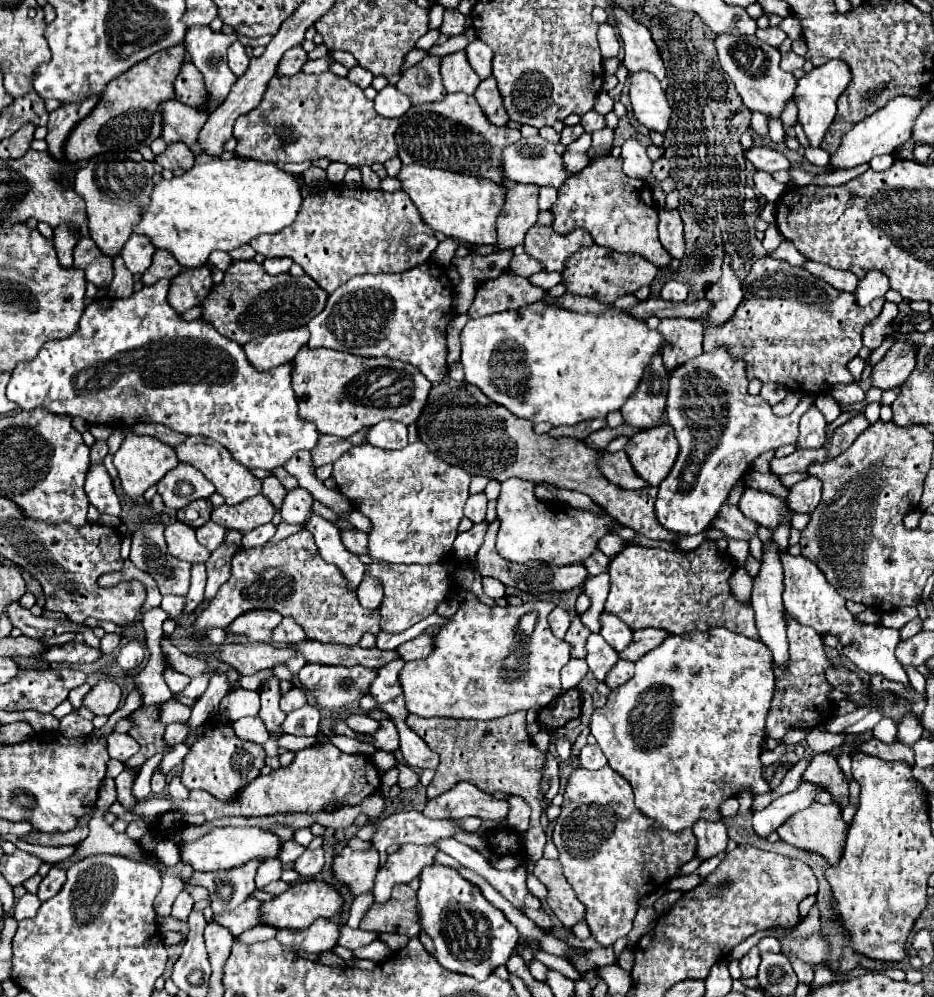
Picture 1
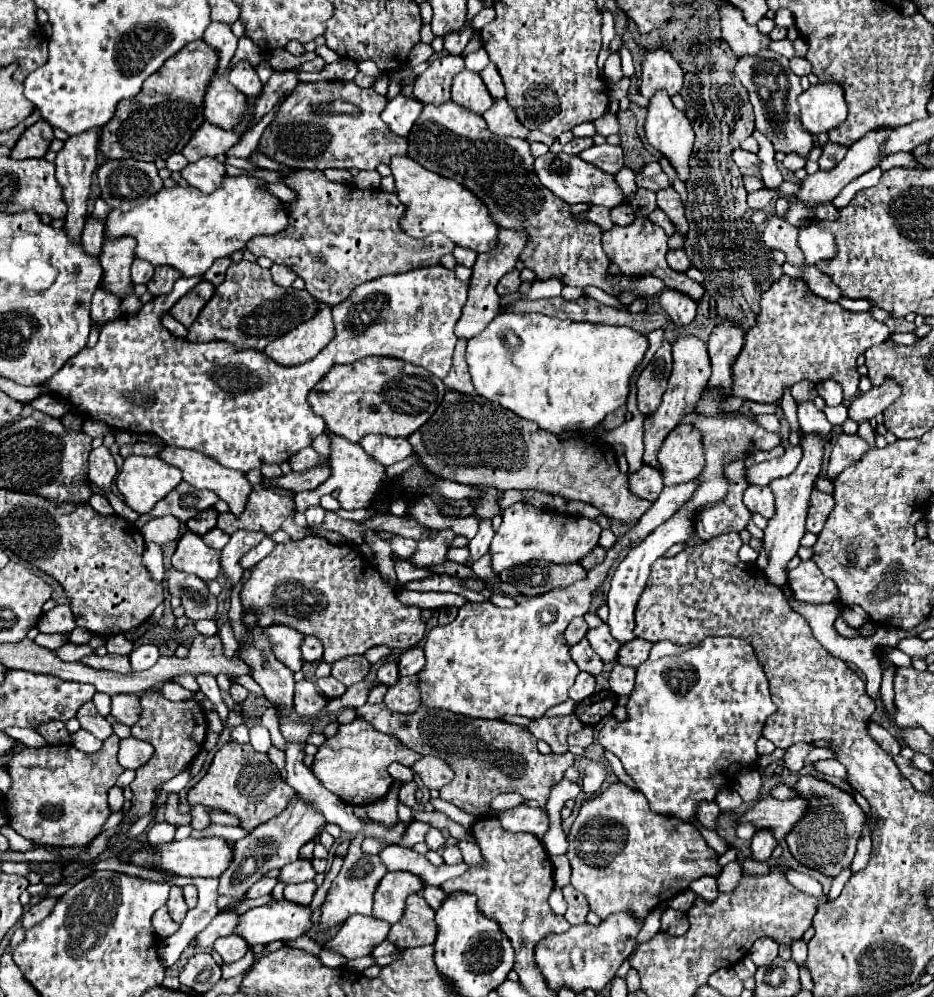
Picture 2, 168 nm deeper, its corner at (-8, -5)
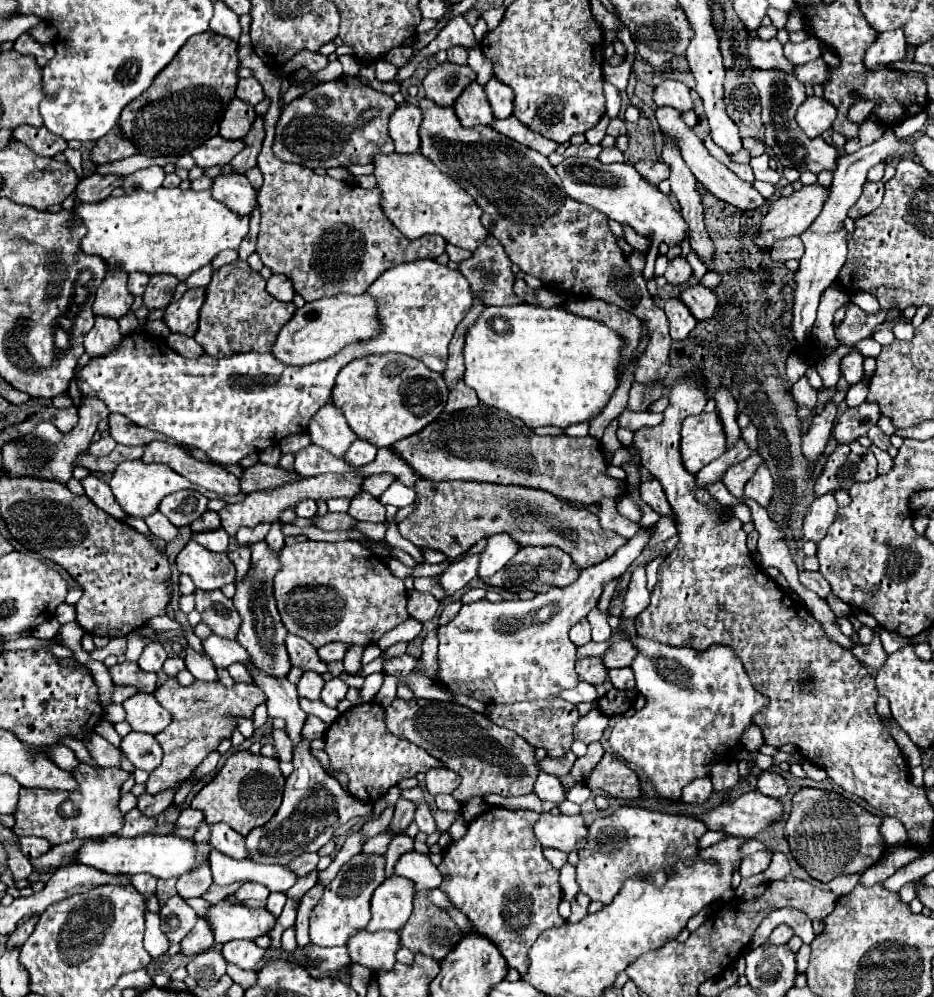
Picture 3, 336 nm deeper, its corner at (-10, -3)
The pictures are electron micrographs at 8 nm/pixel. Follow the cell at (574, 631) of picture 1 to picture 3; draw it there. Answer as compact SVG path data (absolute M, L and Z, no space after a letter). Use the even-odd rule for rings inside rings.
M598 656L592 658L584 658L584 660L576 660L576 674L580 676L580 680L586 680L590 684L602 684L606 680L606 668L602 664L602 660Z

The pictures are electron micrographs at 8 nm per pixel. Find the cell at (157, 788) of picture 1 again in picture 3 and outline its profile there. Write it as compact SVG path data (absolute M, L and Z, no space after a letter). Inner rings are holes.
M182 808L180 816L176 820L176 826L184 826L184 828L196 828L204 822L204 814L194 810L194 808Z

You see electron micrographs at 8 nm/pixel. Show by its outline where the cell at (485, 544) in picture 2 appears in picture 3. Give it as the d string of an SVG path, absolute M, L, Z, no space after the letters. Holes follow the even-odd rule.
M472 554L464 560L460 560L458 564L450 564L444 574L440 576L440 586L446 590L446 594L454 594L456 590L464 588L478 572L478 564L480 564L480 554Z

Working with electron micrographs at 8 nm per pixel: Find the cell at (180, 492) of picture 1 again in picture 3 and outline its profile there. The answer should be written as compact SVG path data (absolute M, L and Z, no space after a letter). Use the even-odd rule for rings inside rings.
M182 490L168 494L158 508L174 526L190 526L198 516L208 510L208 498L198 490Z

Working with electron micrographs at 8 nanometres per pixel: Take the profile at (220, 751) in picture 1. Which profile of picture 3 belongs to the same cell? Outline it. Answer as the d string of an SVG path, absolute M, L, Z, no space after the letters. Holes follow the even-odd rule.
M238 750L228 756L220 772L192 798L190 806L198 808L206 816L206 824L224 822L242 836L252 828L264 826L280 808L284 794L284 776L276 758L252 754L250 750Z

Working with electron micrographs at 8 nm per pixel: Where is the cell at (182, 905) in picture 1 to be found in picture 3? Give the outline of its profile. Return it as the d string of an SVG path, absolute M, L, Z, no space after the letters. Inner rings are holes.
M204 864L200 866L198 870L190 872L190 874L184 874L178 878L178 894L182 898L198 898L202 896L208 888L212 886L212 874L210 874L210 866Z

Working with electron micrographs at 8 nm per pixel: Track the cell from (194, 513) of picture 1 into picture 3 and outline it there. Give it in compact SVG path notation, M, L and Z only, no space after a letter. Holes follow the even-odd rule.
M212 510L204 512L204 516L200 516L198 520L192 522L192 532L198 534L198 532L206 532L206 530L218 530L220 528L220 516Z

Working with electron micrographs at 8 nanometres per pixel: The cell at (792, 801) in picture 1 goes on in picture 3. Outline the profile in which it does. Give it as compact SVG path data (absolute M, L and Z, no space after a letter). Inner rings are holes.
M760 850L760 852L754 852L746 858L742 858L742 864L740 864L740 874L742 876L754 876L754 874L760 874L768 868L772 860L772 850Z

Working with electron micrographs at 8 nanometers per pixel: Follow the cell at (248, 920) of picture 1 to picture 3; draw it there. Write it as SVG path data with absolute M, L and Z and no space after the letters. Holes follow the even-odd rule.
M198 918L196 926L182 940L182 954L194 956L194 954L200 954L200 952L204 952L204 950L208 950L212 946L214 946L212 926L208 924L208 920Z

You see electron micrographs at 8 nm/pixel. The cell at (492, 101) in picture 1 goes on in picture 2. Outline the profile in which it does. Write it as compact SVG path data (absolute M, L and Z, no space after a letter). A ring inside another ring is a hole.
M506 100L494 102L494 106L484 114L484 120L492 134L496 136L514 136L514 138L528 138L528 130L518 122L514 110Z

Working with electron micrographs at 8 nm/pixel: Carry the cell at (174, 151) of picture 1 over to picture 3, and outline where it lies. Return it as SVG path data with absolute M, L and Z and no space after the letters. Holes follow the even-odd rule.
M220 174L212 178L212 196L224 202L238 216L246 216L252 212L256 204L256 190L248 182L244 174Z

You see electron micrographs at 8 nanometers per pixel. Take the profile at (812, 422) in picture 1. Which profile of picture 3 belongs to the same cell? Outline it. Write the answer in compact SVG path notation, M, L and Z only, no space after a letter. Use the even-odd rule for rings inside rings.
M800 378L794 386L792 386L792 398L798 406L806 406L810 410L816 408L816 390L808 384L806 378Z

